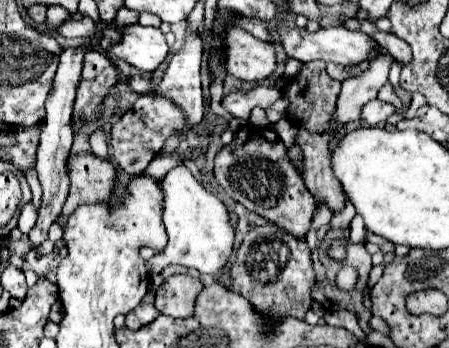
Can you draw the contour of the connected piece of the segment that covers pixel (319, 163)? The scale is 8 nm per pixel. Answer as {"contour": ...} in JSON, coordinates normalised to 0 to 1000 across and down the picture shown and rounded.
{"contour":[[[679,368],[661,374],[661,414],[675,425],[679,471],[675,471],[675,517],[688,552],[706,580],[719,580],[742,615],[768,598],[768,557],[755,534],[755,517],[737,494],[737,437],[728,408],[737,402],[737,379],[728,385],[693,385]]]}

